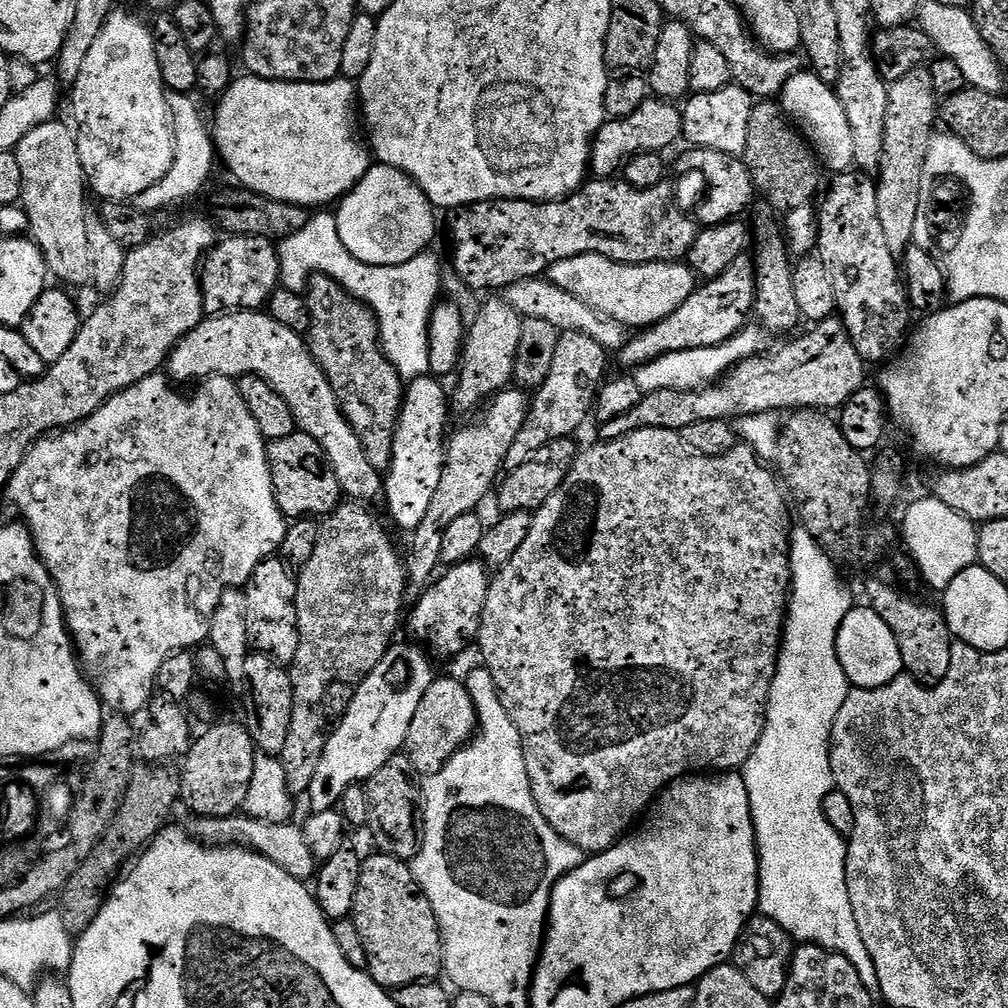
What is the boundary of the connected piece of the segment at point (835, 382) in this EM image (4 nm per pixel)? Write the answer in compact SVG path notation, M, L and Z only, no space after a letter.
M839 315L830 317L815 325L805 336L797 335L789 339L789 344L784 344L781 348L776 348L773 352L769 350L761 351L755 356L748 356L740 360L735 366L729 368L714 386L705 386L695 390L654 390L645 392L644 397L638 402L638 406L626 410L619 418L614 418L610 422L600 424L599 439L617 440L631 432L638 430L670 430L680 432L686 426L691 426L693 422L710 422L711 420L735 421L742 416L756 416L758 413L771 412L779 413L779 408L787 410L839 410L847 400L858 390L865 387L864 369L866 363L854 350L854 342L850 342L850 334L844 329L844 324Z

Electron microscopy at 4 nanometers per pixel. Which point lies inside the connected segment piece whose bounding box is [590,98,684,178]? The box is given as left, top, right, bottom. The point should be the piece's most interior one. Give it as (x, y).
(656, 124)

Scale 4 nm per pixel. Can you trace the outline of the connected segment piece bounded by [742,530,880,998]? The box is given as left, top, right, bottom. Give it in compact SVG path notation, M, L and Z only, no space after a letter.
M805 530L798 532L797 536L795 533L794 539L788 545L788 565L792 567L792 587L784 621L784 639L780 650L780 661L776 663L776 677L772 683L770 698L768 699L768 720L764 723L764 733L754 750L754 754L750 754L750 758L742 769L746 790L750 794L752 821L756 827L756 851L760 854L760 902L758 908L763 915L770 917L774 922L778 922L778 926L782 926L782 930L786 930L786 934L791 936L793 941L815 944L820 948L828 949L830 952L844 955L853 964L863 985L866 986L866 990L873 998L876 998L880 996L880 987L878 986L878 974L874 970L874 958L870 958L870 950L866 950L866 942L862 942L862 934L858 934L858 922L854 922L854 910L850 906L850 894L846 890L848 846L845 837L840 836L838 830L834 830L834 826L830 826L830 822L826 822L826 814L824 813L824 799L826 794L833 791L834 788L828 745L832 743L832 727L838 718L838 710L842 710L842 702L846 702L850 691L848 678L843 672L842 663L838 658L836 639L843 619L846 618L847 612L854 606L854 600L852 600L851 590L840 581L840 576L836 573L835 566L837 567L837 565L834 563L833 557L829 556L823 548L819 548L816 539L809 532Z

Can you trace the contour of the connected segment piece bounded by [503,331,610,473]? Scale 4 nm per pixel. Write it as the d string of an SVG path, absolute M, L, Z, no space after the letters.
M583 332L560 333L558 350L554 350L554 362L550 365L550 374L546 374L546 382L535 389L528 405L528 417L522 422L522 430L518 430L518 438L506 453L503 471L505 473L518 470L526 462L532 460L542 446L555 440L566 440L575 437L576 431L593 415L596 397L605 383L604 367L608 364L609 353L592 337Z

